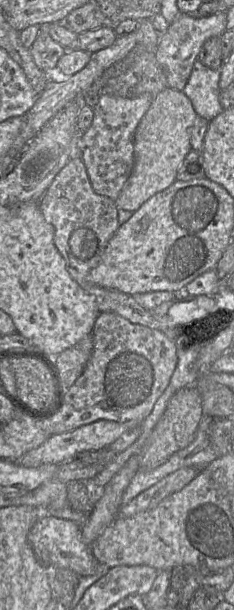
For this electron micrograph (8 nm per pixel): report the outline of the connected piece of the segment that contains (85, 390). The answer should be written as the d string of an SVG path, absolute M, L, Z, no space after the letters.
M105 312L96 319L94 348L81 376L65 392L61 409L52 417L37 420L47 435L63 434L100 420L142 423L169 385L177 366L177 346L159 330L134 324Z

